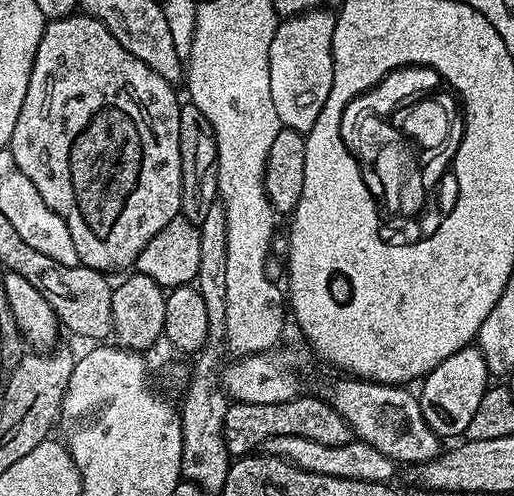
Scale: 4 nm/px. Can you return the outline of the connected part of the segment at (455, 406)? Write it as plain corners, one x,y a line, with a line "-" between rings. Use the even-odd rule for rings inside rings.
467,347
456,351
456,355
448,355
444,363
437,365
420,382
422,393
417,394
417,399
424,423
428,423
428,427
440,439
461,438
468,423
472,423
472,415
476,415
476,407
480,407
480,399
484,399
490,380
490,368
484,363
484,355
477,347

